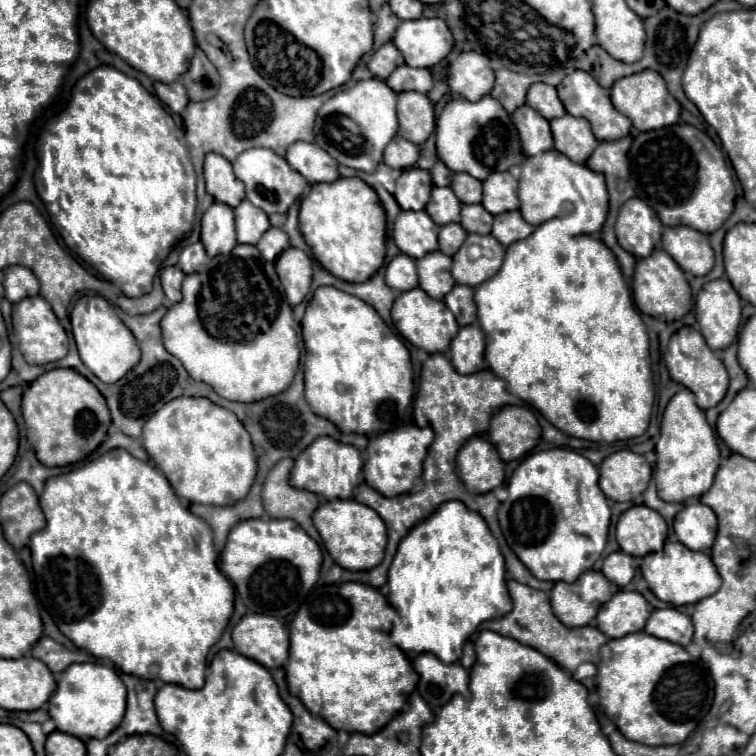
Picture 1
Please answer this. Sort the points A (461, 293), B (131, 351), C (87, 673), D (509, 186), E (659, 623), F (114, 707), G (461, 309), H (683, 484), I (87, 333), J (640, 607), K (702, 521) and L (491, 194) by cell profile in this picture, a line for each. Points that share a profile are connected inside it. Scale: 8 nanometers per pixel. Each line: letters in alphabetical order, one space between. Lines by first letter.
A G
B I
C F
D L
E
H
J
K

